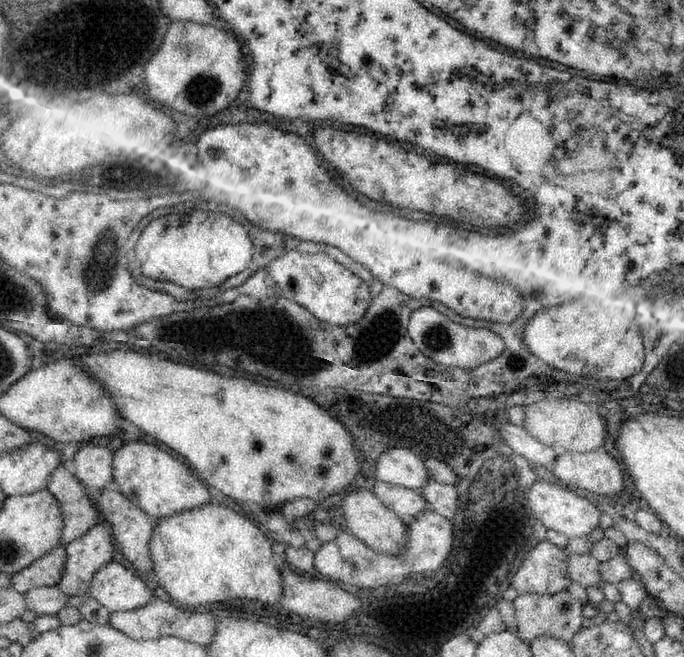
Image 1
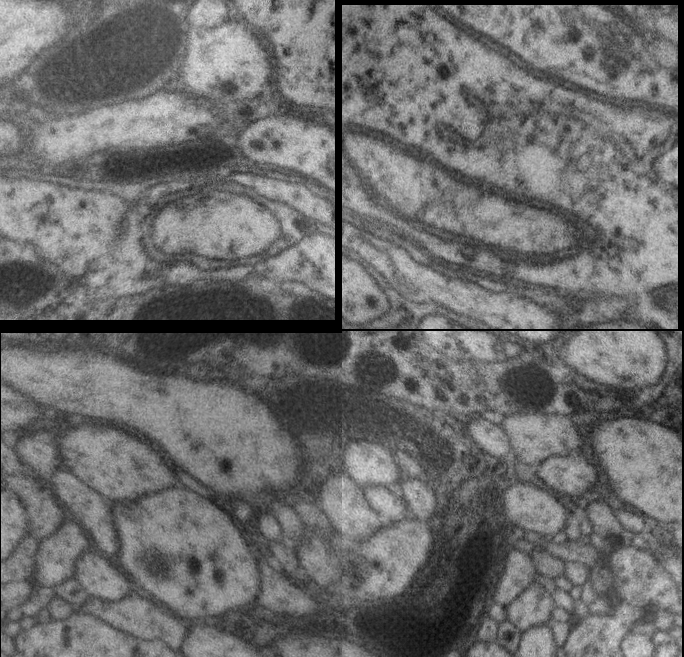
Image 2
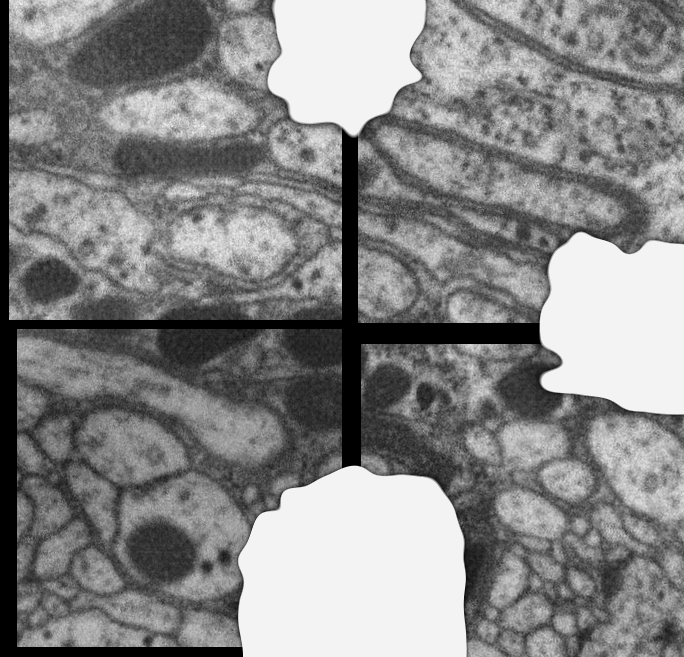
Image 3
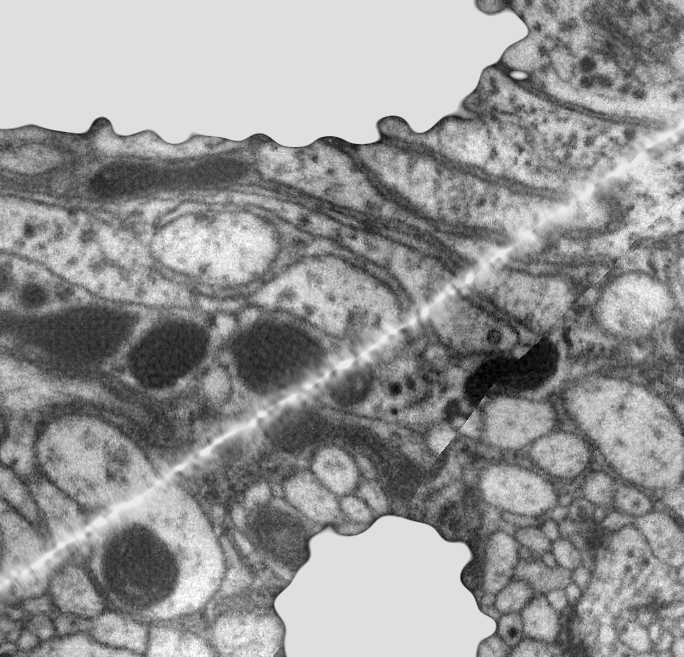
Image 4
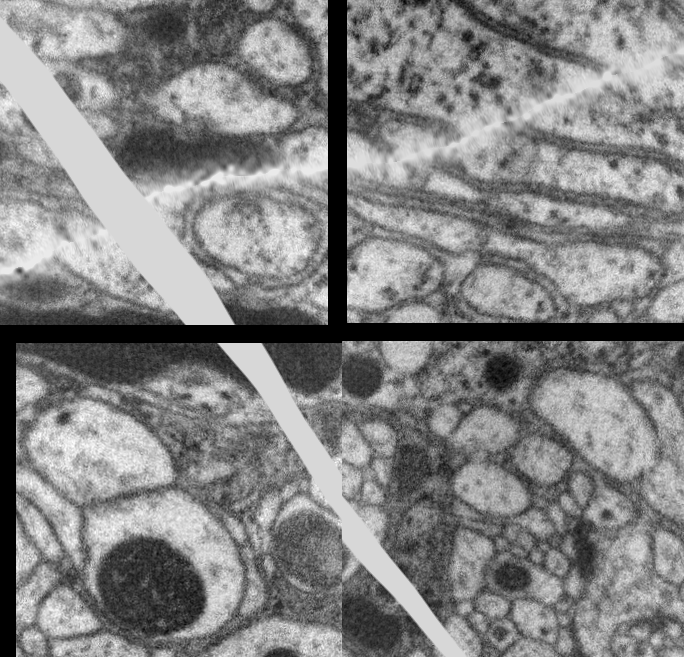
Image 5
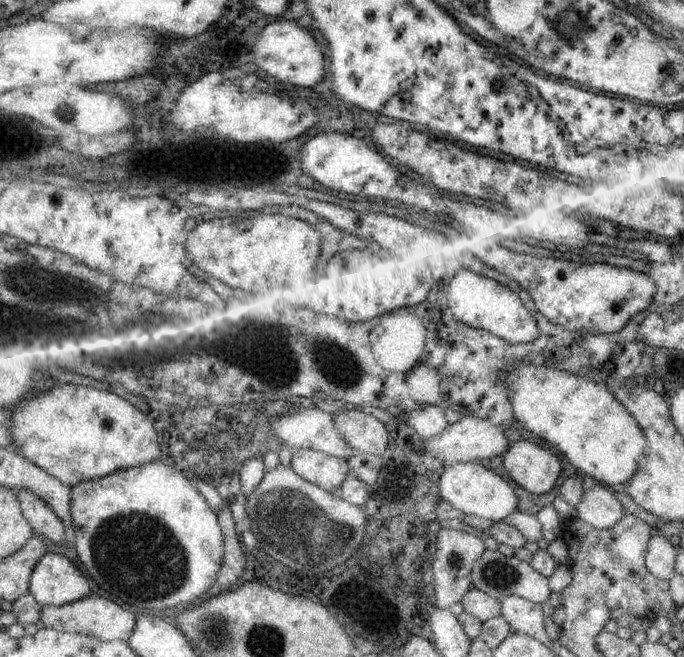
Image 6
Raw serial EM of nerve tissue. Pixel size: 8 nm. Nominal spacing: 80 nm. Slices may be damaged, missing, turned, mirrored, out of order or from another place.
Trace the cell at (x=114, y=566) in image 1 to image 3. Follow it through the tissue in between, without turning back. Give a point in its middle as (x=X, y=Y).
(x=92, y=569)

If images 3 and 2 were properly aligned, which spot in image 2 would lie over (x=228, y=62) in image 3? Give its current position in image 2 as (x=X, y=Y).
(x=205, y=70)

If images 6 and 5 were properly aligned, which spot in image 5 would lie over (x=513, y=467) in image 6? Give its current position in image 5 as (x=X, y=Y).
(x=515, y=461)

